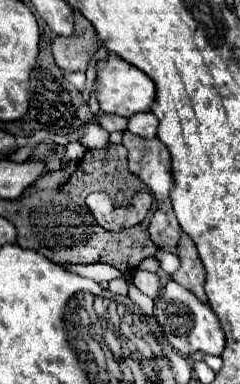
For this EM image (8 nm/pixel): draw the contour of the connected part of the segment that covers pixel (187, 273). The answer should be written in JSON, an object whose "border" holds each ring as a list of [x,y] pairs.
{"border":[[[181,232],[179,244],[177,244],[177,256],[181,260],[181,266],[179,266],[177,272],[171,274],[171,278],[177,284],[191,290],[201,302],[207,302],[207,296],[203,292],[205,270],[203,270],[203,264],[201,264],[201,258],[197,254],[197,248],[195,248],[193,240],[185,232]]]}

